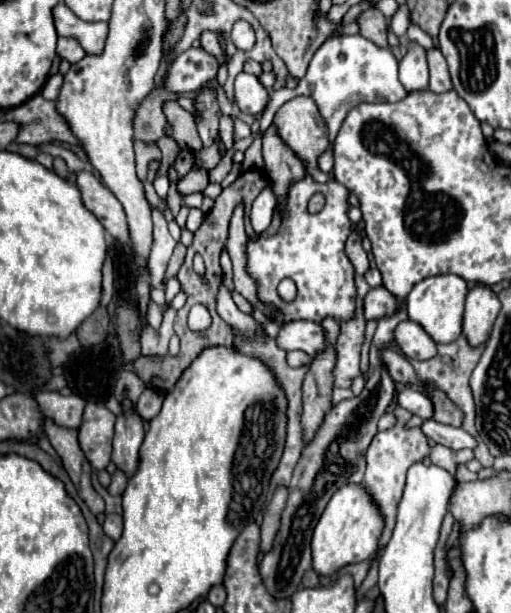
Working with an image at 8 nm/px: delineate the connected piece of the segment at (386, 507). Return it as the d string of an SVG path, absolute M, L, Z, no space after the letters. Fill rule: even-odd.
M397 407L395 409L395 417L397 417L397 425L387 429L387 431L381 431L373 437L369 449L367 449L367 471L365 471L365 479L363 479L363 487L365 491L369 493L369 497L375 501L375 505L379 507L381 515L383 515L383 533L379 537L379 547L375 551L375 557L373 559L379 559L383 555L383 549L395 529L395 515L397 515L397 505L401 501L401 495L403 495L403 487L405 487L405 475L407 475L407 469L415 463L421 463L425 459L429 459L433 465L445 469L447 473L451 473L455 477L457 473L457 467L469 459L473 459L473 451L471 449L449 449L445 445L429 445L427 443L427 437L421 433L419 427L413 427L413 429L405 429L405 421L411 419L411 413L403 407Z

